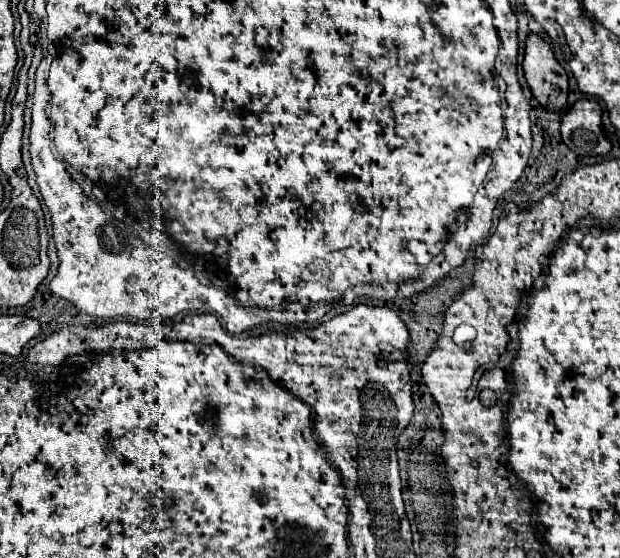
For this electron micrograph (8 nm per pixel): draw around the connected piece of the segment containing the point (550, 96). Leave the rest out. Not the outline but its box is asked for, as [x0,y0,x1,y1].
[522,35,568,113]

